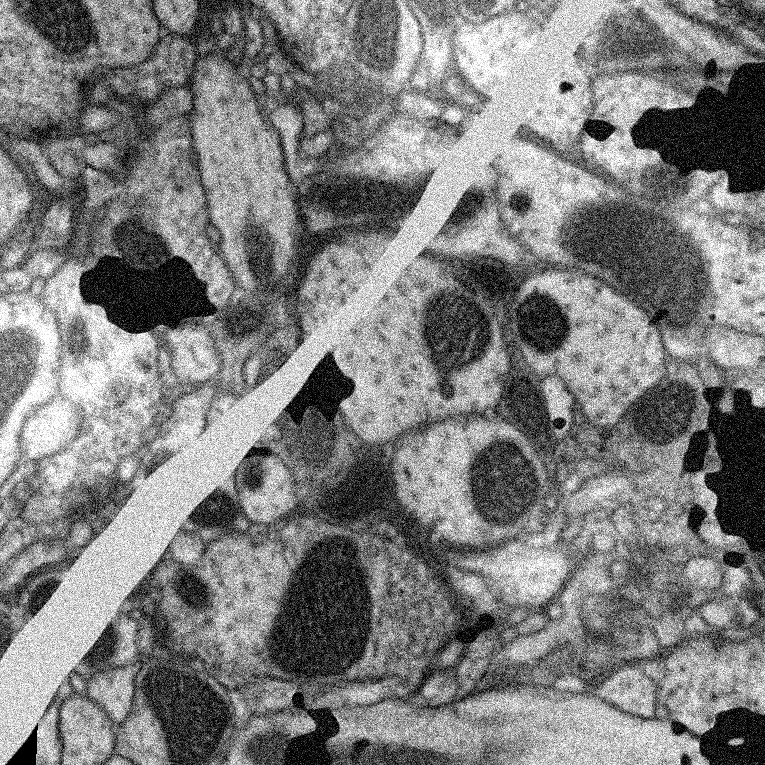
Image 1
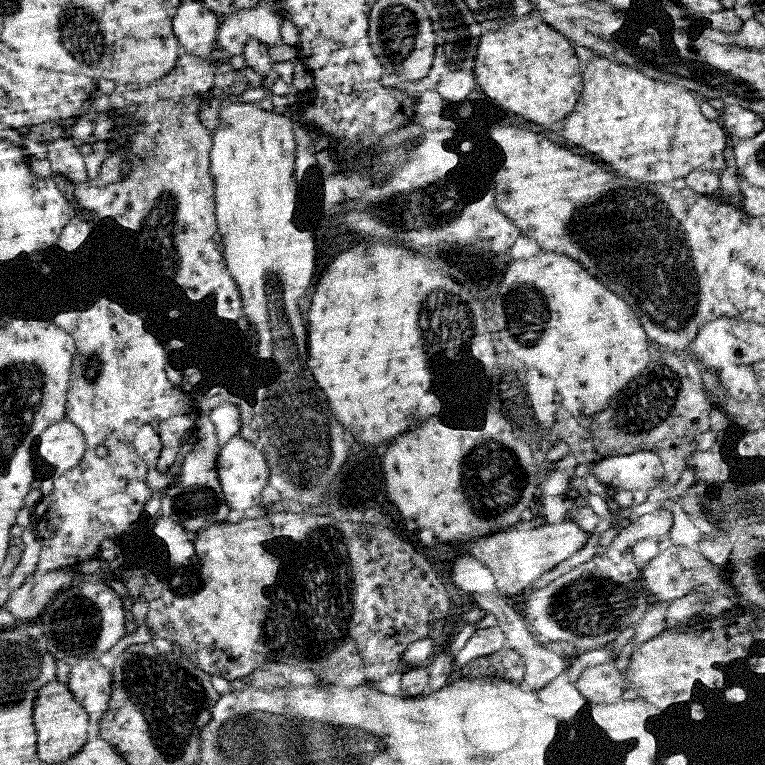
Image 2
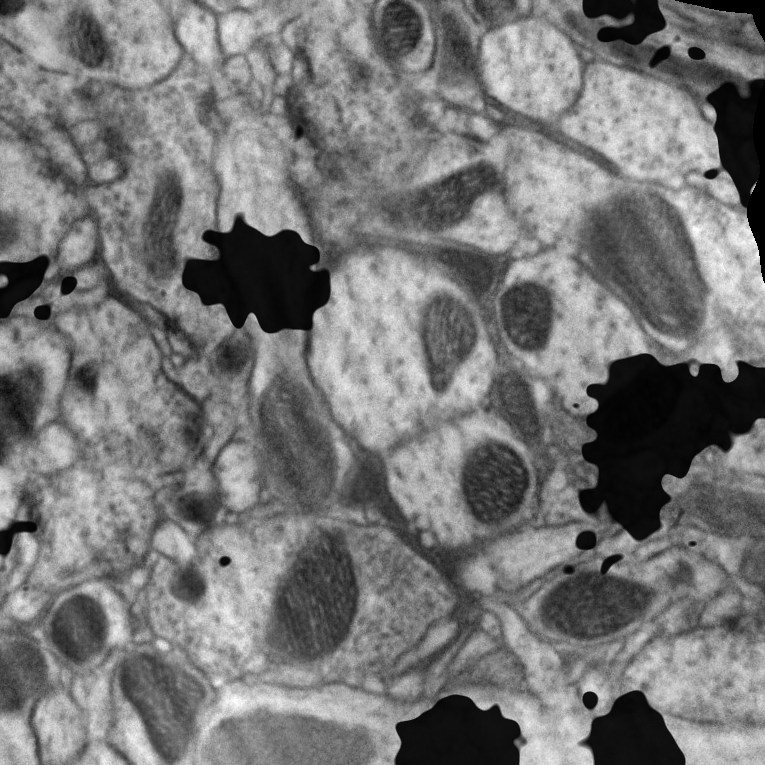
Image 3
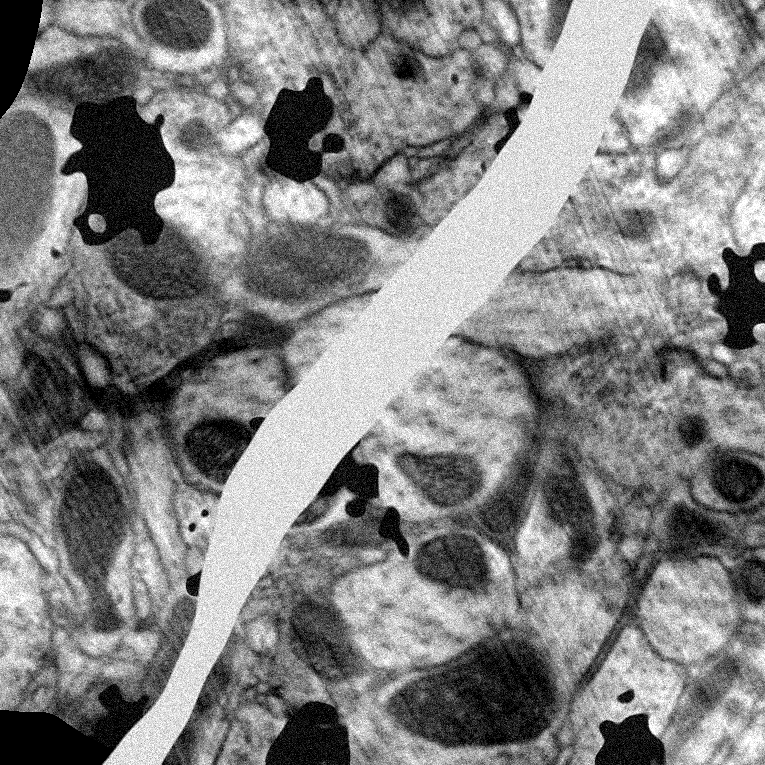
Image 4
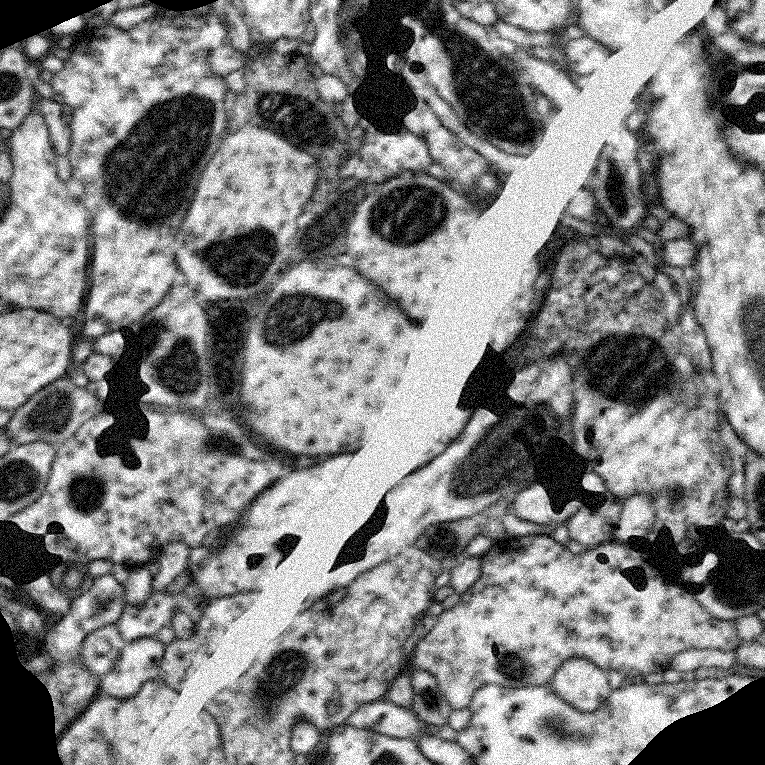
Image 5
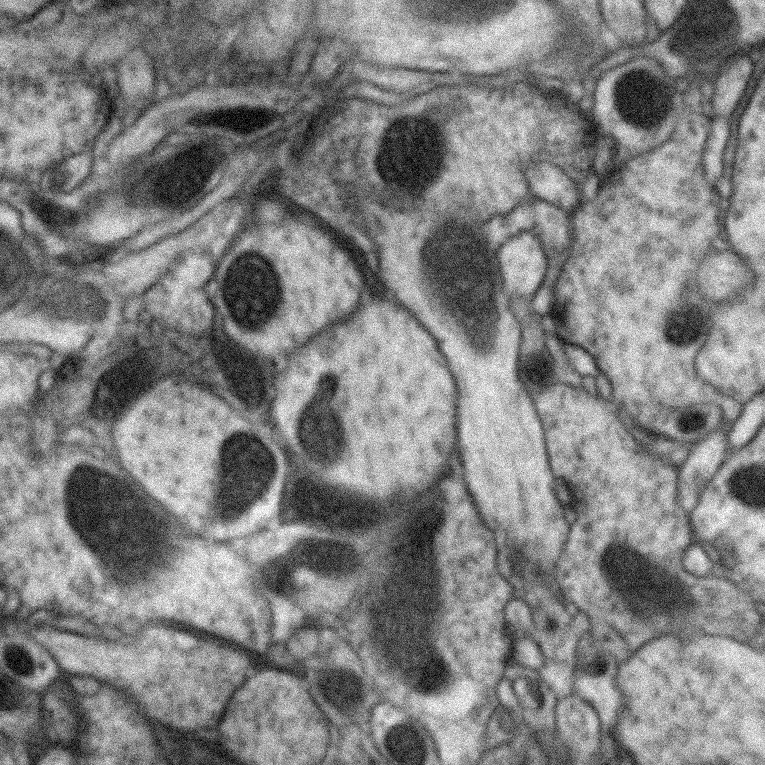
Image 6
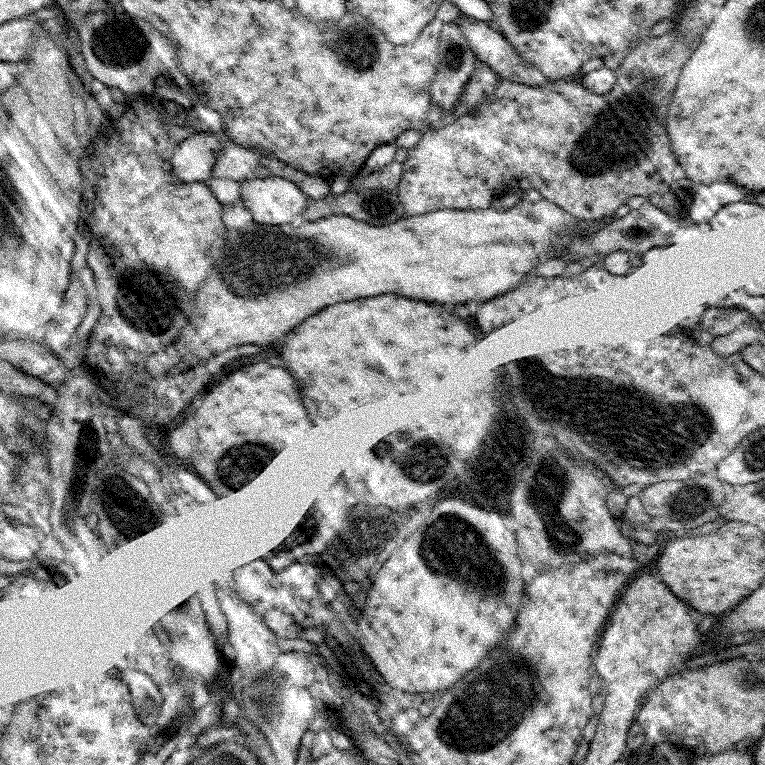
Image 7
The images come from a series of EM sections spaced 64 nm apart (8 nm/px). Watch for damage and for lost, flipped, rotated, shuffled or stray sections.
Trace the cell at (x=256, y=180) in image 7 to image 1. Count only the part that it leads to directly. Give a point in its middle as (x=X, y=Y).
(x=265, y=487)

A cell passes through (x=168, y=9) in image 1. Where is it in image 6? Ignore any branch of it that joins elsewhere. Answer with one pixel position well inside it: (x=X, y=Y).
(x=593, y=679)

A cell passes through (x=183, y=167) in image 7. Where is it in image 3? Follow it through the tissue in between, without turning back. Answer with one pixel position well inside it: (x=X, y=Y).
(x=168, y=539)

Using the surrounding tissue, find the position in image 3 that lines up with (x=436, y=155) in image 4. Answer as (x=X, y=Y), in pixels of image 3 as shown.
(x=165, y=335)

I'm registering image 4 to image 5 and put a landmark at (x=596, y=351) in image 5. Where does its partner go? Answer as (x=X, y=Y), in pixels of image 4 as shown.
(x=170, y=294)

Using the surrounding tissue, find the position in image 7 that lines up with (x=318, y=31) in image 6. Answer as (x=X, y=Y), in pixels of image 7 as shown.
(x=14, y=371)

